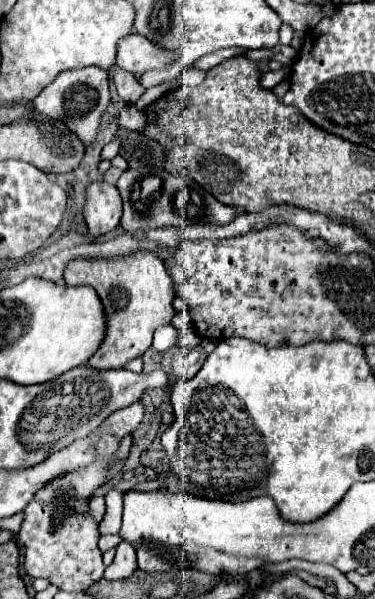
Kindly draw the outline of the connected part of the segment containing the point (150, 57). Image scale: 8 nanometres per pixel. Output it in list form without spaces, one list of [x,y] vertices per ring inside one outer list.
[[[130,33],[128,37],[120,39],[116,65],[140,77],[144,71],[164,69],[164,65],[170,65],[174,59],[174,53],[160,49],[156,43],[148,41],[146,37],[140,37],[138,33]]]

